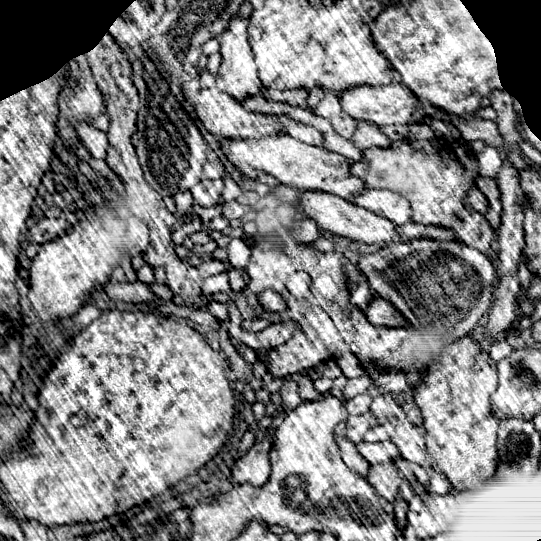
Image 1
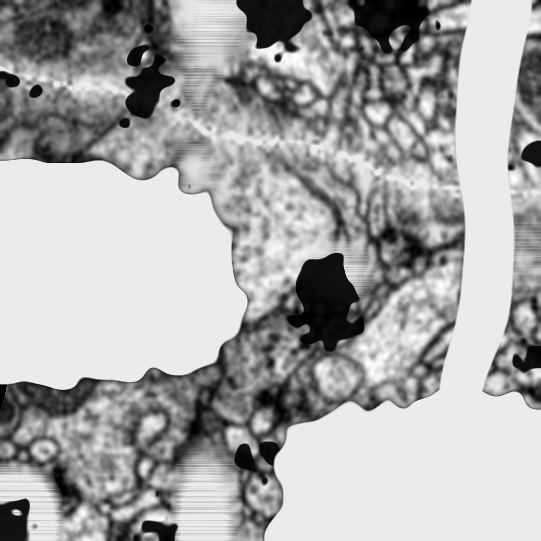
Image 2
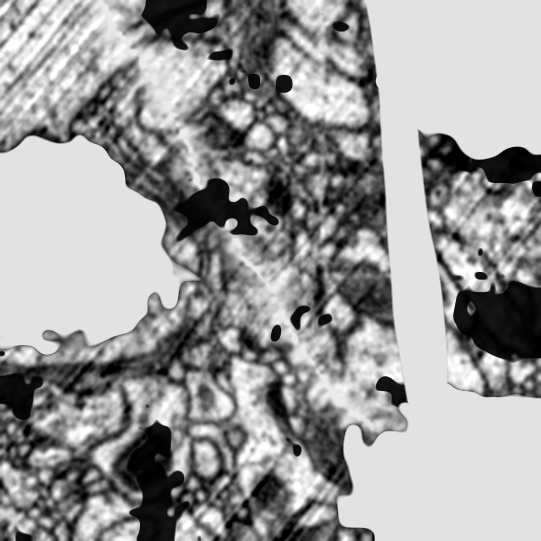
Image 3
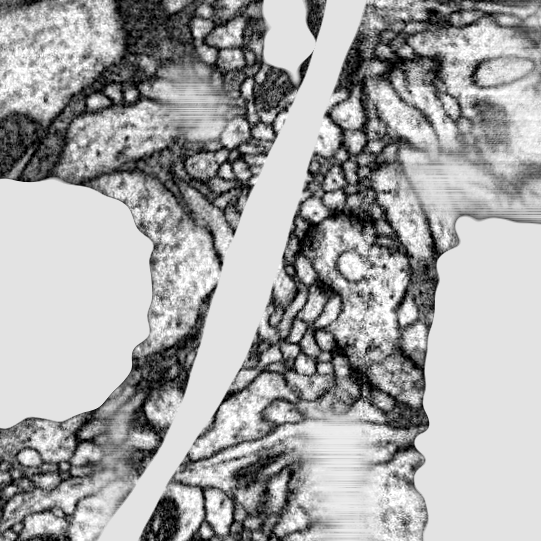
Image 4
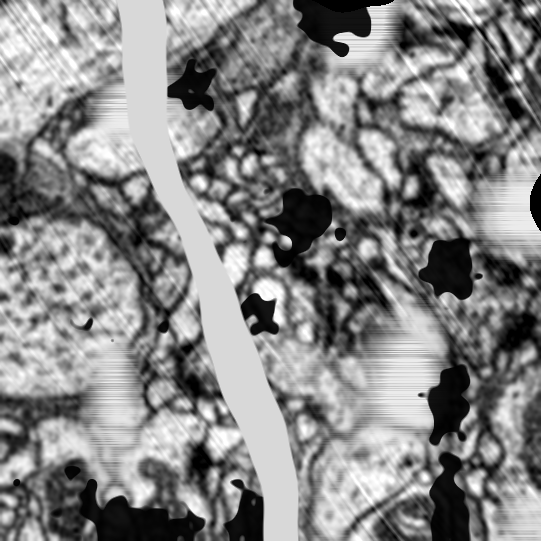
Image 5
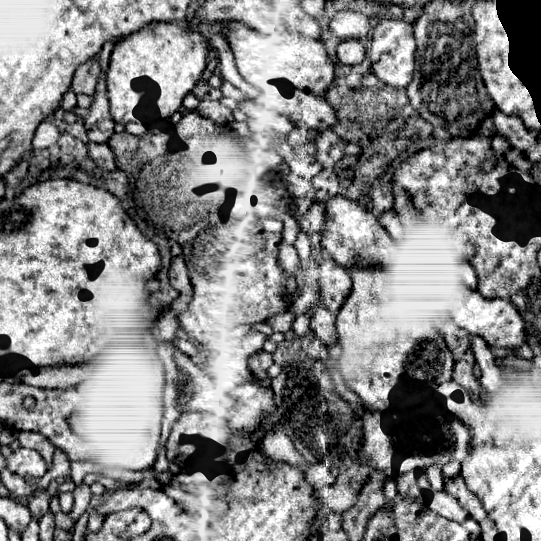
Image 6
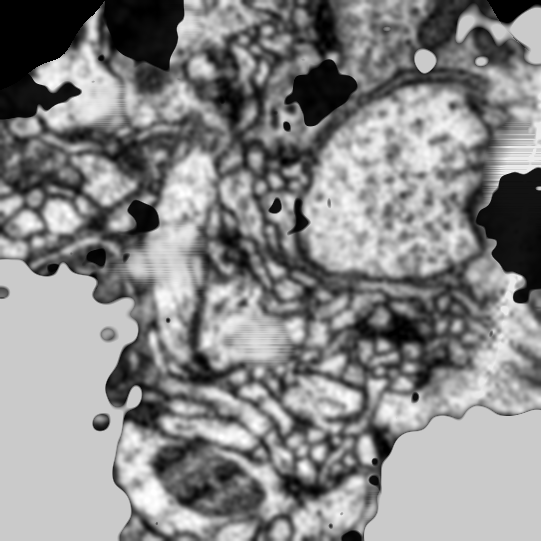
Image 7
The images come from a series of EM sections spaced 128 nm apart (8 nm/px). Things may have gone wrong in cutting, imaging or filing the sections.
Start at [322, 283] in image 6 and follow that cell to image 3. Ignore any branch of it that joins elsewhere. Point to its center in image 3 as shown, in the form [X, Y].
[342, 316]

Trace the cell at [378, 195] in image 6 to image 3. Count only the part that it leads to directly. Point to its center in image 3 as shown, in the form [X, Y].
[440, 192]

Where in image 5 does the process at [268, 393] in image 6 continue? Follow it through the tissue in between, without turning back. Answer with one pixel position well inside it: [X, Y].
[162, 474]

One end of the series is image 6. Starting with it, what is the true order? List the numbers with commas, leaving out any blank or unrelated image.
6, 3, 5, 1, 4, 7, 2

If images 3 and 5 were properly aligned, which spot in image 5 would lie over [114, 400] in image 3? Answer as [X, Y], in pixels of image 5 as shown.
[39, 429]

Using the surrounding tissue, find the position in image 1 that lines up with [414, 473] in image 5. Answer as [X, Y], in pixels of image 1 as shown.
[491, 347]

